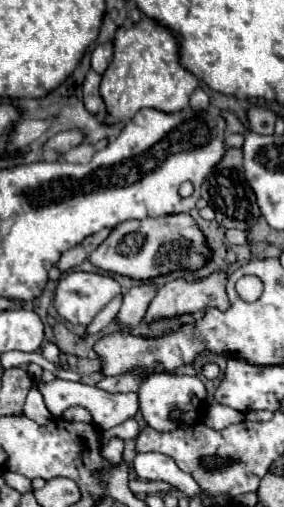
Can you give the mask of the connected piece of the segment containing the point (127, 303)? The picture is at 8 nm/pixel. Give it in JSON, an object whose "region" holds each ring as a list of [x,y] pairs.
{"region":[[[138,285],[132,287],[122,301],[122,307],[118,311],[118,323],[124,327],[136,327],[142,319],[144,313],[152,301],[152,297],[156,295],[156,287],[154,285]]]}

